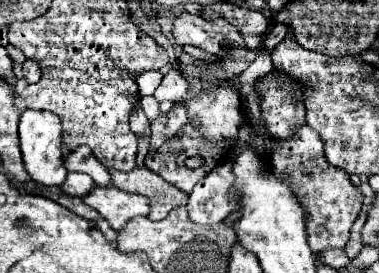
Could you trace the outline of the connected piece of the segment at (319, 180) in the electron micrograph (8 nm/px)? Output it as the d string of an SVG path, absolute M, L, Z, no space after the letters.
M301 126L293 132L291 138L273 140L271 166L275 168L275 174L291 178L291 182L295 184L295 194L305 204L309 246L313 248L313 252L317 254L329 248L345 248L349 230L361 212L363 194L353 186L347 172L339 172L337 168L331 168L331 164L327 164L319 134L307 126Z

